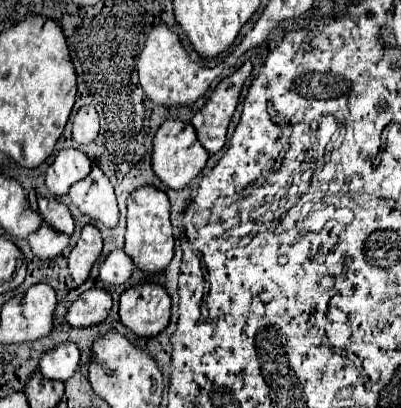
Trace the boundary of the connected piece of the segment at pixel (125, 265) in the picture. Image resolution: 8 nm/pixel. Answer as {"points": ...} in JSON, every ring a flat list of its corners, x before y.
{"points":[[113,250,99,268,99,276,105,286,127,284,131,278,131,272,133,272,131,260,123,254,123,250]]}

